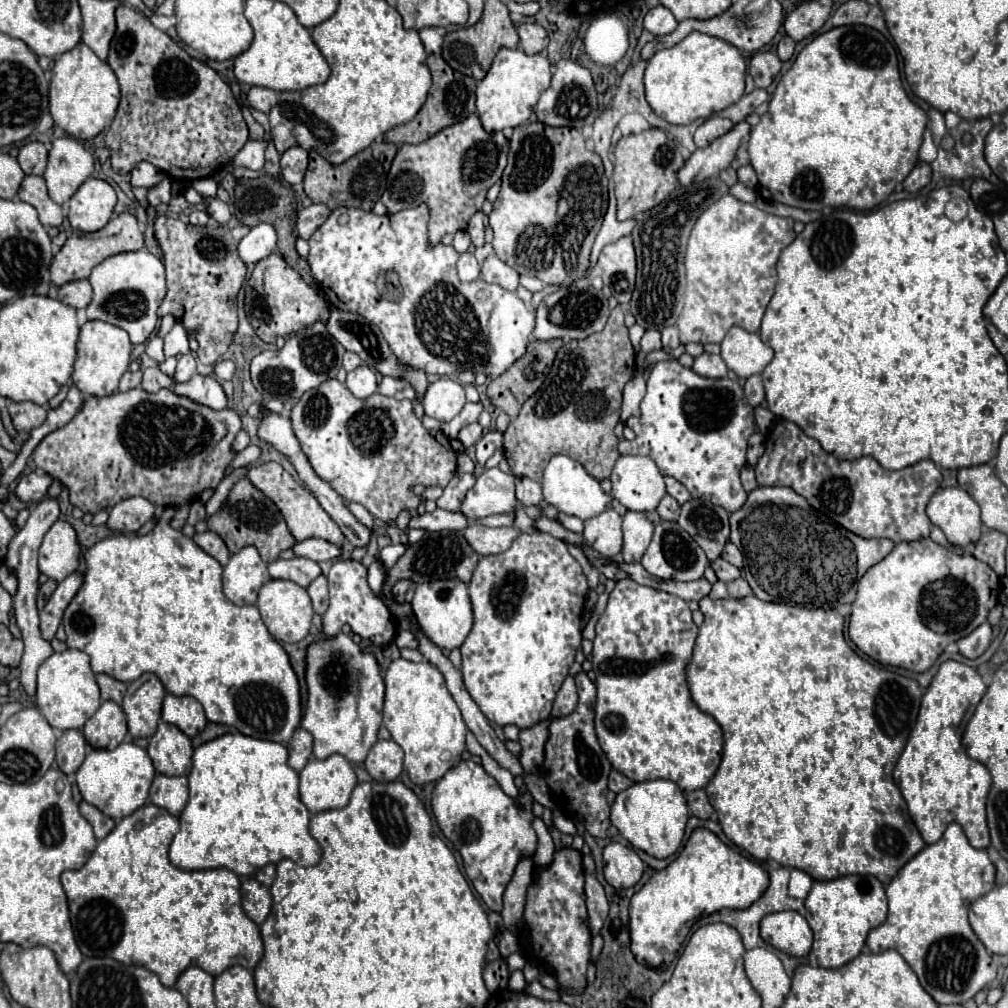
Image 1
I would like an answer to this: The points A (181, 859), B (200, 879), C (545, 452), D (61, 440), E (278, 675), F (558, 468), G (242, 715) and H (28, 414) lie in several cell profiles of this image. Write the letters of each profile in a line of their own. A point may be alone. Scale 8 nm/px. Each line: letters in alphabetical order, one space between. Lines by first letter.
A
B
C
D
E G
F
H

